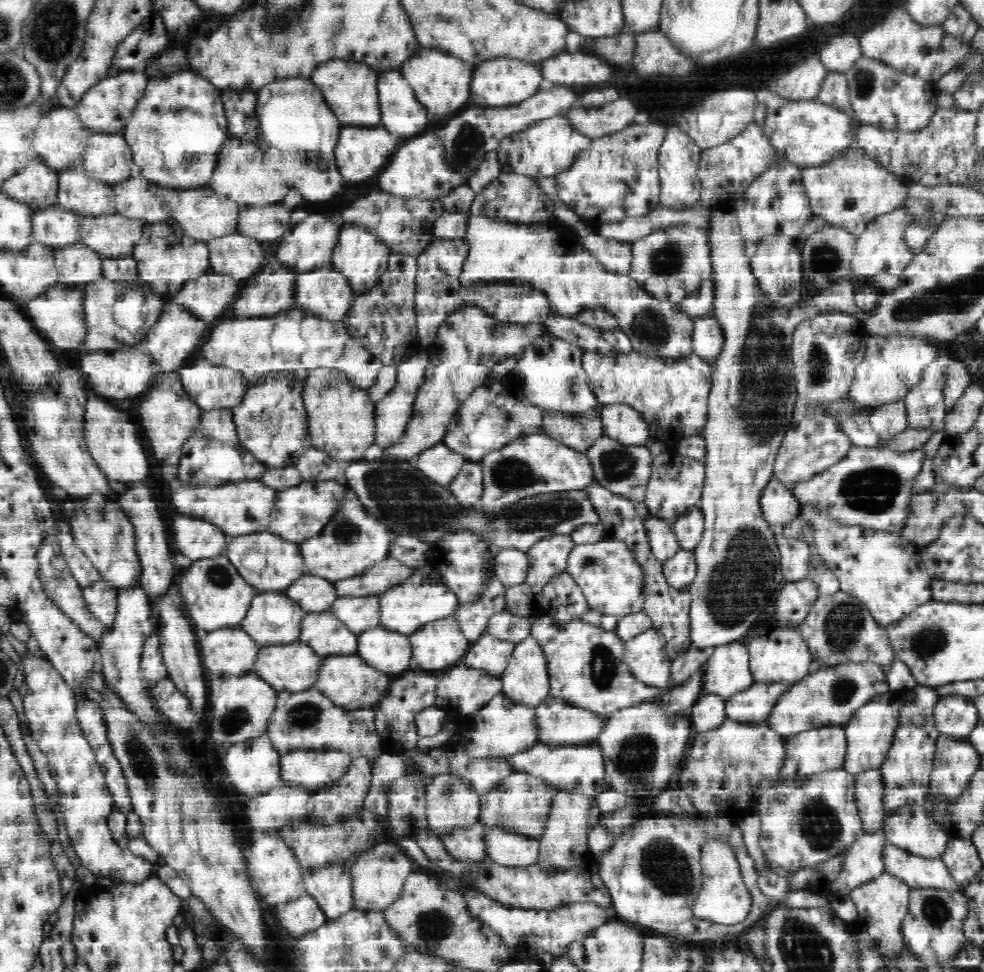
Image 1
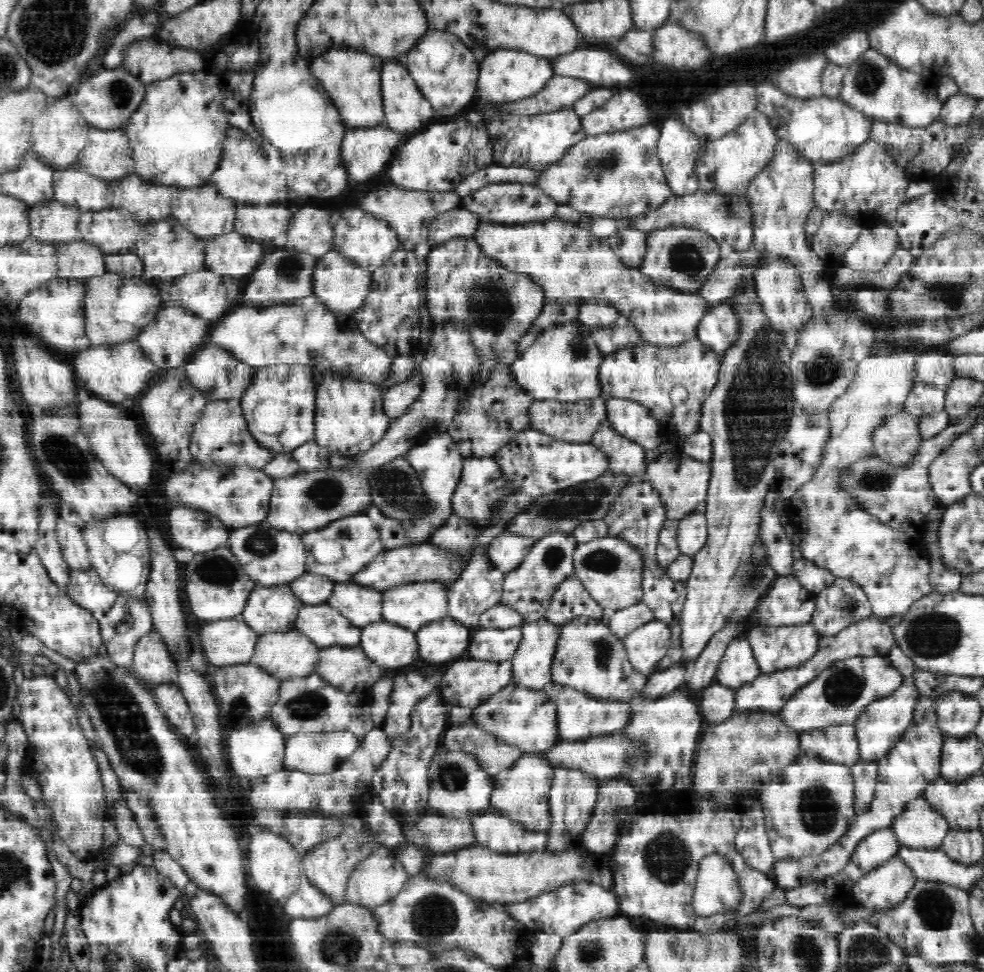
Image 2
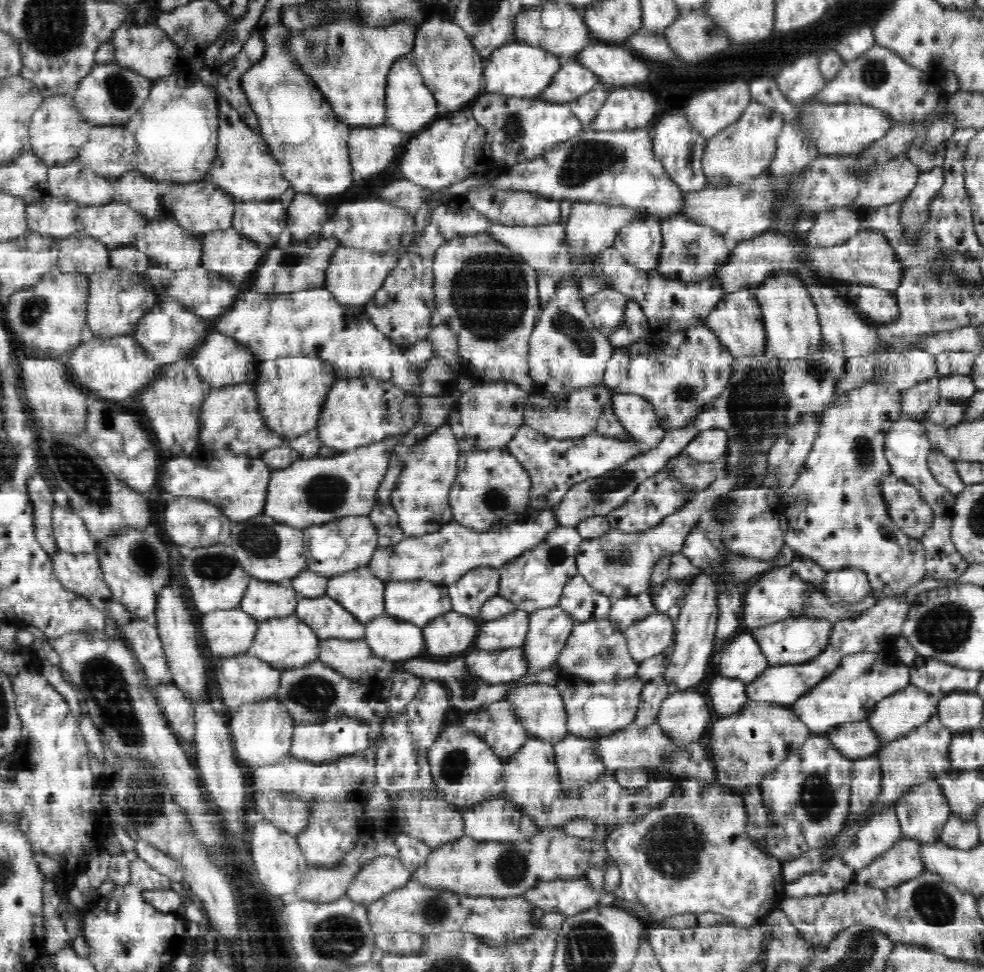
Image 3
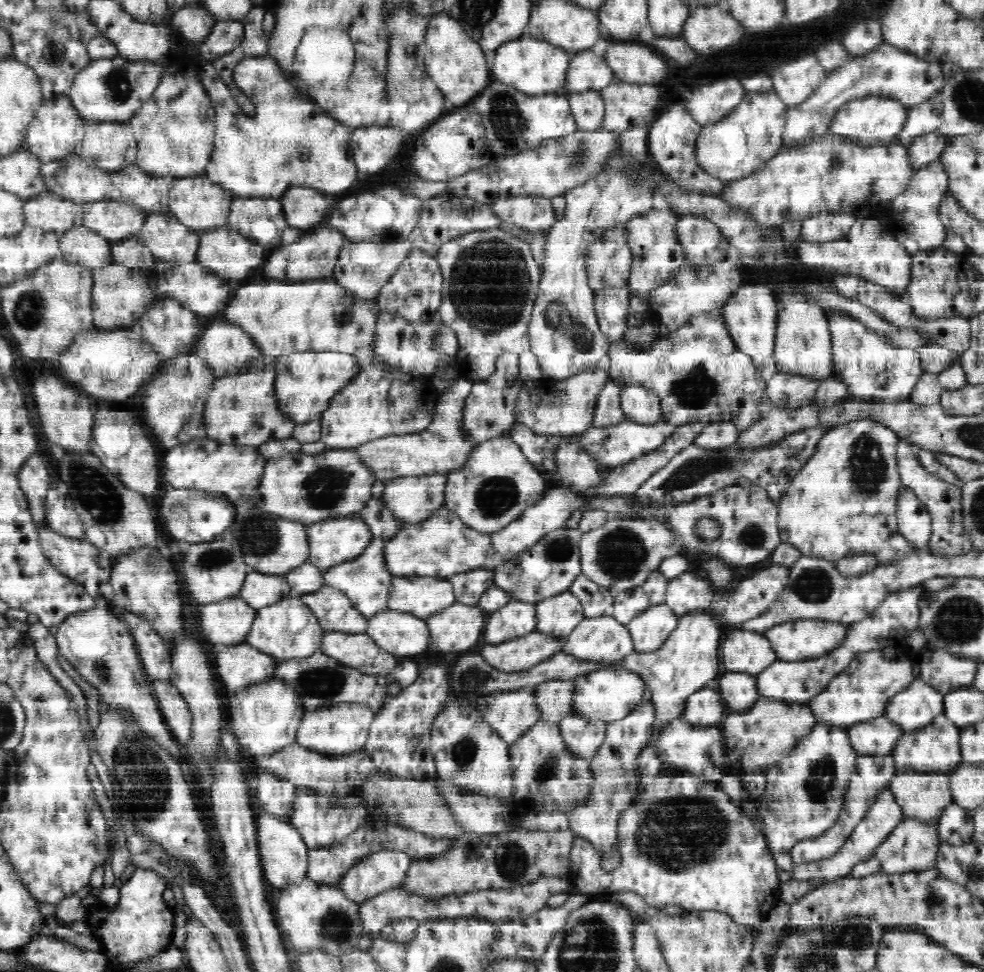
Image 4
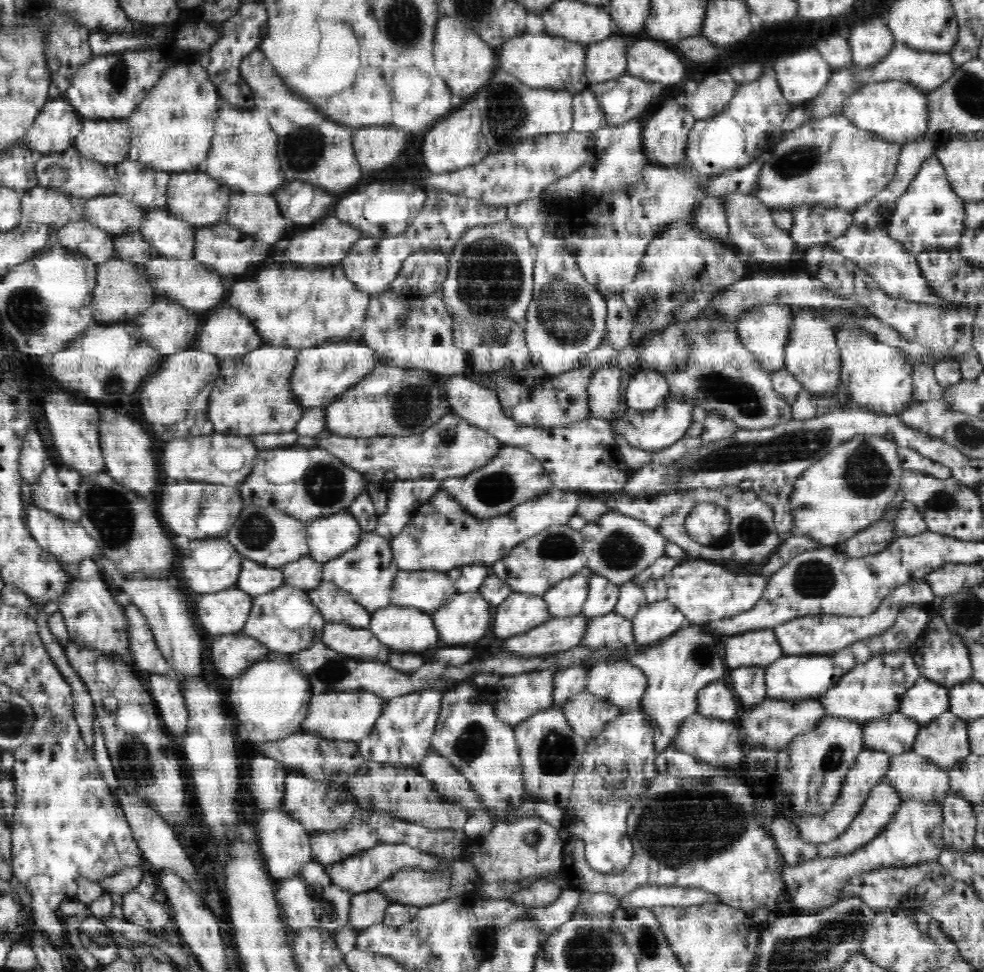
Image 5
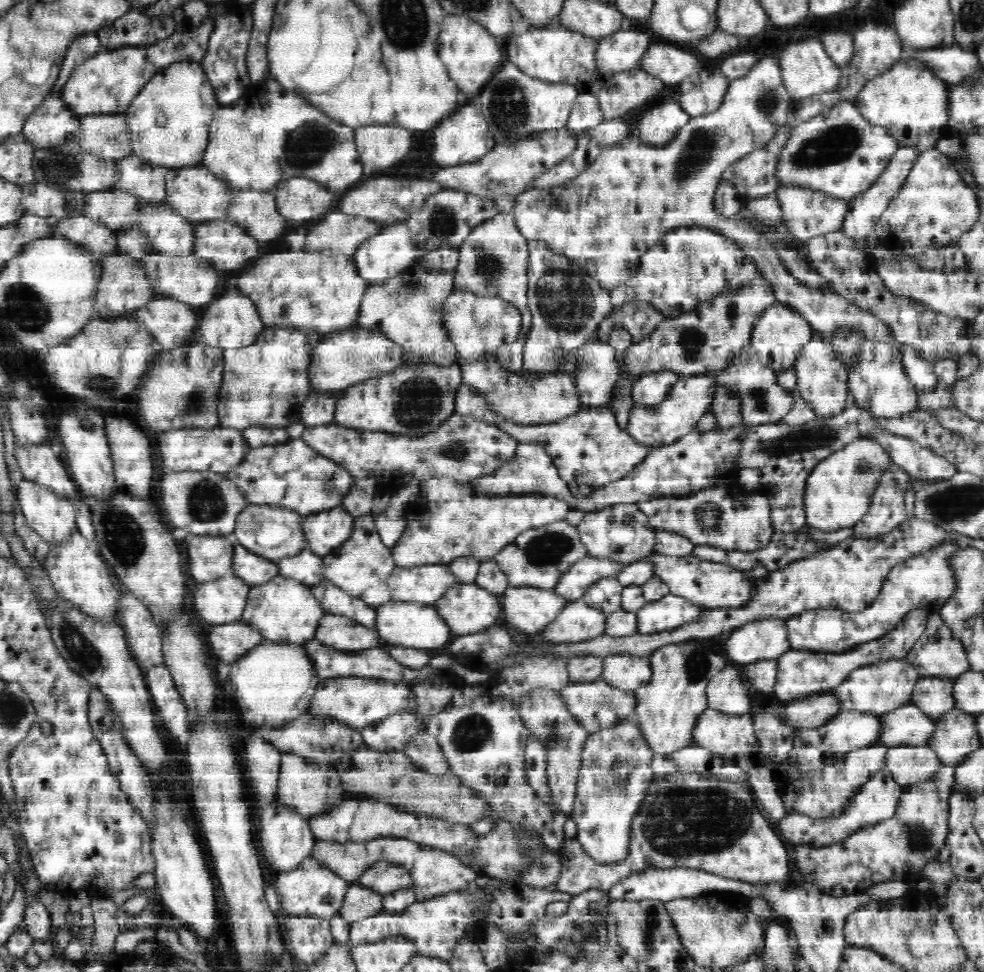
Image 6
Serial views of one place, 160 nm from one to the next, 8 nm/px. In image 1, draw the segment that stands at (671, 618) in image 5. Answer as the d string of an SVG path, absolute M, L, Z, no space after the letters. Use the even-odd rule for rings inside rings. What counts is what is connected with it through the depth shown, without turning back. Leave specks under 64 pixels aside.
M651 627L642 634L625 641L623 661L630 672L648 686L671 688L671 661L666 650L664 635Z

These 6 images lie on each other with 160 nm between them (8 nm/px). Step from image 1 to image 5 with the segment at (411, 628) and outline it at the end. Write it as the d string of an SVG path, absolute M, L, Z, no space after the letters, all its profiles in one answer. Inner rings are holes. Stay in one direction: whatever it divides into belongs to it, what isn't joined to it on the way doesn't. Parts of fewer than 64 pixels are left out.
M399 570L395 574L391 604L414 607L432 614L457 590L444 572L434 570Z

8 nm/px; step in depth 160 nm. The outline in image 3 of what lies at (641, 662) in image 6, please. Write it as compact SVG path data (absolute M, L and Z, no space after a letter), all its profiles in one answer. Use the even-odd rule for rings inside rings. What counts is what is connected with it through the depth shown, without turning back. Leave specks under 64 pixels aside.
M565 676L555 684L565 702L567 731L573 734L602 738L634 723L638 713L642 689L647 681L634 678L604 679L602 682L586 682L576 676Z

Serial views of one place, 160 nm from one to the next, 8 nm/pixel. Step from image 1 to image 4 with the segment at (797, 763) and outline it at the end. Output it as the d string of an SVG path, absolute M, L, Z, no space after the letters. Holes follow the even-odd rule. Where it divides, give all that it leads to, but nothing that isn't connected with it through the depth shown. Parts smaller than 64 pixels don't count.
M884 716L846 728L858 755L891 755L904 731Z

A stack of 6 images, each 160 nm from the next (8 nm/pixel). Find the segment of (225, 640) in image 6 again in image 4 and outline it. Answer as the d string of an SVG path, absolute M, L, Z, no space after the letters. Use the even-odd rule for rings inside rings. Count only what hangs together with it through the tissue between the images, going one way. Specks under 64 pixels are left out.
M231 643L216 657L218 676L226 688L224 693L236 694L252 683L275 675L276 660L249 643Z

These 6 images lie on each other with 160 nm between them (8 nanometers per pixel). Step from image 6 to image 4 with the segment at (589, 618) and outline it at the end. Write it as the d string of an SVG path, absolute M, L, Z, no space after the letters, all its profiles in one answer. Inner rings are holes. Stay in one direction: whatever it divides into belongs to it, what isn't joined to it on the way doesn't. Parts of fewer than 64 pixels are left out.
M535 630L520 638L484 646L480 650L480 656L484 656L489 666L500 672L520 672L552 657L564 648L566 640L562 635Z

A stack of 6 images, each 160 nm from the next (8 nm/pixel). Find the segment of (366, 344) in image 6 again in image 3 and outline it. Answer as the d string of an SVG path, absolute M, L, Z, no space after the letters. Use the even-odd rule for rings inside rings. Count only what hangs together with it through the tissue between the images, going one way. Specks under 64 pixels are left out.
M295 355L259 361L258 367L258 403L268 429L284 435L284 440L302 436L304 432L316 429L329 390L339 381L334 364L322 358Z

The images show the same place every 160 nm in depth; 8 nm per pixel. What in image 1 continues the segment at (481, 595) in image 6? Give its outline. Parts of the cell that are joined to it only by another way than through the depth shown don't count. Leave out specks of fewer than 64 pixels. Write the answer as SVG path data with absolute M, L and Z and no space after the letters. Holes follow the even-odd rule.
M454 614L428 625L422 625L420 629L410 633L408 637L413 649L413 660L410 666L422 668L422 670L440 670L440 668L446 668L452 664L459 664L472 645L461 631L461 626Z

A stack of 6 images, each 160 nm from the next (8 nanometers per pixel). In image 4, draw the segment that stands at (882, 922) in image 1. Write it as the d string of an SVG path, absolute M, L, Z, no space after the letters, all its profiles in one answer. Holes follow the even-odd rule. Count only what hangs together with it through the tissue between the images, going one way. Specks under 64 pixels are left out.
M904 817L902 822L886 836L871 858L856 863L849 876L864 878L868 874L878 874L879 871L885 871L886 874L902 874L904 871L922 871L935 867L941 844L942 840L937 835L936 821Z

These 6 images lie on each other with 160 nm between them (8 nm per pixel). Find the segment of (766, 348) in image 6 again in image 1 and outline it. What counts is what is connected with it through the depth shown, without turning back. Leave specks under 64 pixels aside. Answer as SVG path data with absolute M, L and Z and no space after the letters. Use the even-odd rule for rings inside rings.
M712 314L694 321L692 351L714 364L725 344L721 321Z

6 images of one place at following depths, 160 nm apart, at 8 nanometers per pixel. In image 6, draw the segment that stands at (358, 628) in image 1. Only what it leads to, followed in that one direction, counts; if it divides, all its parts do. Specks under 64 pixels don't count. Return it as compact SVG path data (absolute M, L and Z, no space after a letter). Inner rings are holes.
M373 514L354 518L350 538L323 557L324 578L374 607L391 601L386 582L395 568L392 548L387 547L377 533L376 520Z

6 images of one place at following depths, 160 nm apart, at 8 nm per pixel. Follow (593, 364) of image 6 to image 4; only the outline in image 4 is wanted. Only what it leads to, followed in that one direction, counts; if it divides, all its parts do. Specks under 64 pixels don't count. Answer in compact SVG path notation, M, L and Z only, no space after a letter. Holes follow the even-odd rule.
M618 382L604 383L602 390L599 391L598 400L595 403L594 427L614 425L625 419L625 414L621 409L622 389L622 384Z

